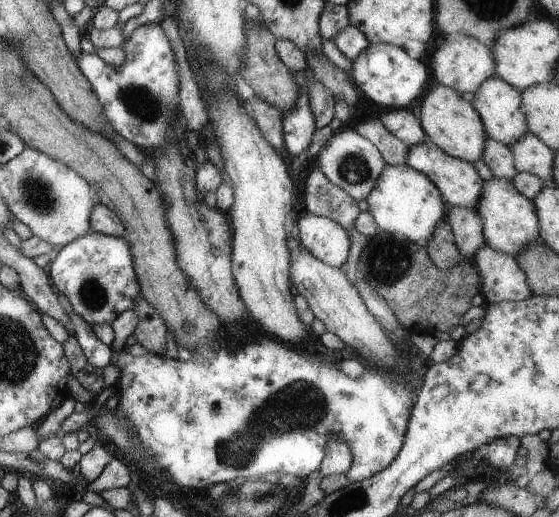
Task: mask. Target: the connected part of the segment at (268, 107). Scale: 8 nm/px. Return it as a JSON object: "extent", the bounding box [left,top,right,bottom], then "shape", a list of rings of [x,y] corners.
{"extent":[245,96,284,153],"shape":[[[254,96],[247,99],[245,105],[251,112],[251,116],[256,121],[263,135],[272,143],[272,146],[280,153],[284,149],[282,138],[282,115],[280,111],[268,101]]]}

